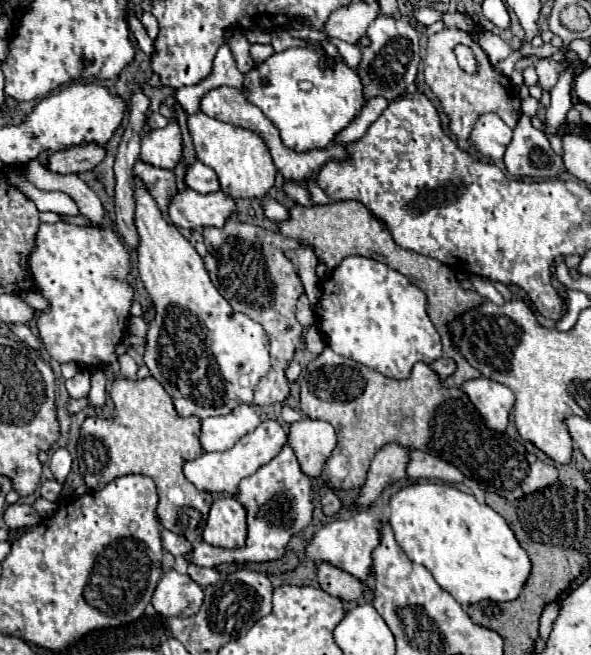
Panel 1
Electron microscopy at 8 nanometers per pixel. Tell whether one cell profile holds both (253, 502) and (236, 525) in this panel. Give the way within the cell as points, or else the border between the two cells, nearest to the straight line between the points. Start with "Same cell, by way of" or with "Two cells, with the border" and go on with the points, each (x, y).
Two cells, with the border (202, 540), (210, 544), (210, 546), (228, 550), (240, 549), (246, 546), (248, 537), (247, 512), (244, 505), (239, 501), (238, 496)

